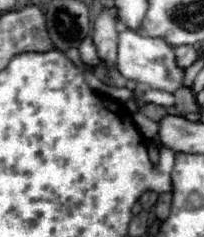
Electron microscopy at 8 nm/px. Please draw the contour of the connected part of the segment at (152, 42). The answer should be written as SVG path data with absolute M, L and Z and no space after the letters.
M137 31L119 33L117 69L123 77L137 81L137 83L145 83L151 89L159 89L159 91L167 91L167 93L175 93L179 89L183 89L185 69L179 67L179 63L177 63L175 47L169 45L161 37L147 37L147 35L141 35Z

